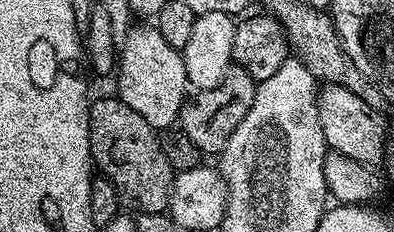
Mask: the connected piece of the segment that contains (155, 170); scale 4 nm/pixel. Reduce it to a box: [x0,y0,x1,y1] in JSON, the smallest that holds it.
[89,96,173,214]

